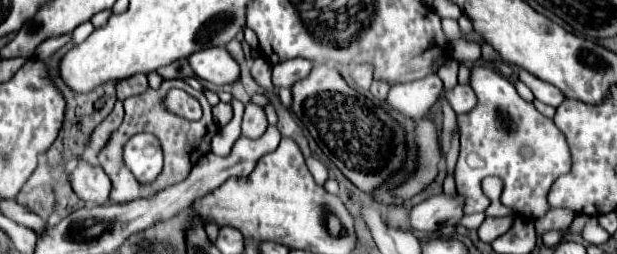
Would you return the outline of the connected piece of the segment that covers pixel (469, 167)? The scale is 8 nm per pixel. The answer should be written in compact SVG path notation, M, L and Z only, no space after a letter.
M473 65L469 87L477 95L477 105L466 114L457 115L460 151L455 167L457 191L467 197L465 213L483 213L489 197L481 189L481 181L489 175L503 181L501 203L523 217L535 219L549 211L547 193L553 181L571 169L569 147L553 119L541 115L533 103L519 97L513 83L487 65Z

